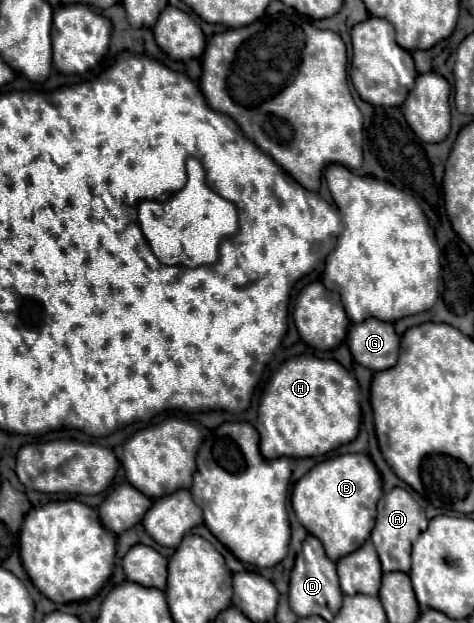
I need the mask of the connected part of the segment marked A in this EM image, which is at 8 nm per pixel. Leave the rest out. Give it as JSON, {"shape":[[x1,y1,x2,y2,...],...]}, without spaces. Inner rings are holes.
{"shape":[[395,487,393,491,385,493,377,504,375,527,371,531,371,541,377,549,377,555,385,573,391,571,403,571,407,573,411,569,411,543,413,539,425,531,429,520,425,517,419,503,401,487]]}

